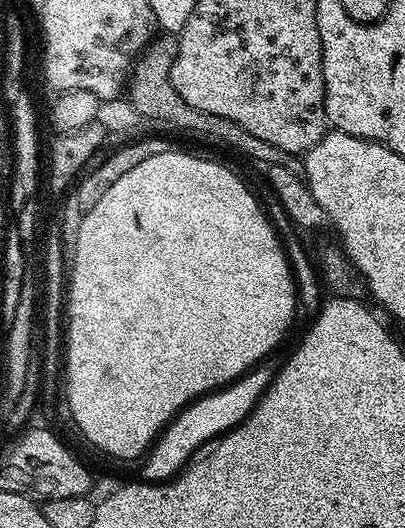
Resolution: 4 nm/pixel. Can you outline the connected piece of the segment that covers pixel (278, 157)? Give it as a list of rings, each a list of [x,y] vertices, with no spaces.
[[[165,32],[159,33],[150,45],[138,55],[138,60],[134,63],[128,79],[128,99],[143,119],[151,118],[152,121],[163,122],[164,125],[171,126],[174,130],[187,130],[190,134],[203,134],[206,138],[215,138],[216,141],[223,142],[226,146],[235,146],[236,149],[243,150],[244,153],[251,154],[254,158],[271,158],[269,161],[273,165],[288,168],[288,172],[303,173],[304,162],[299,155],[284,152],[280,148],[252,136],[252,132],[240,128],[240,124],[236,124],[232,120],[205,114],[187,104],[184,96],[180,96],[180,92],[176,92],[176,88],[172,88],[170,69],[177,55],[177,37]]]

